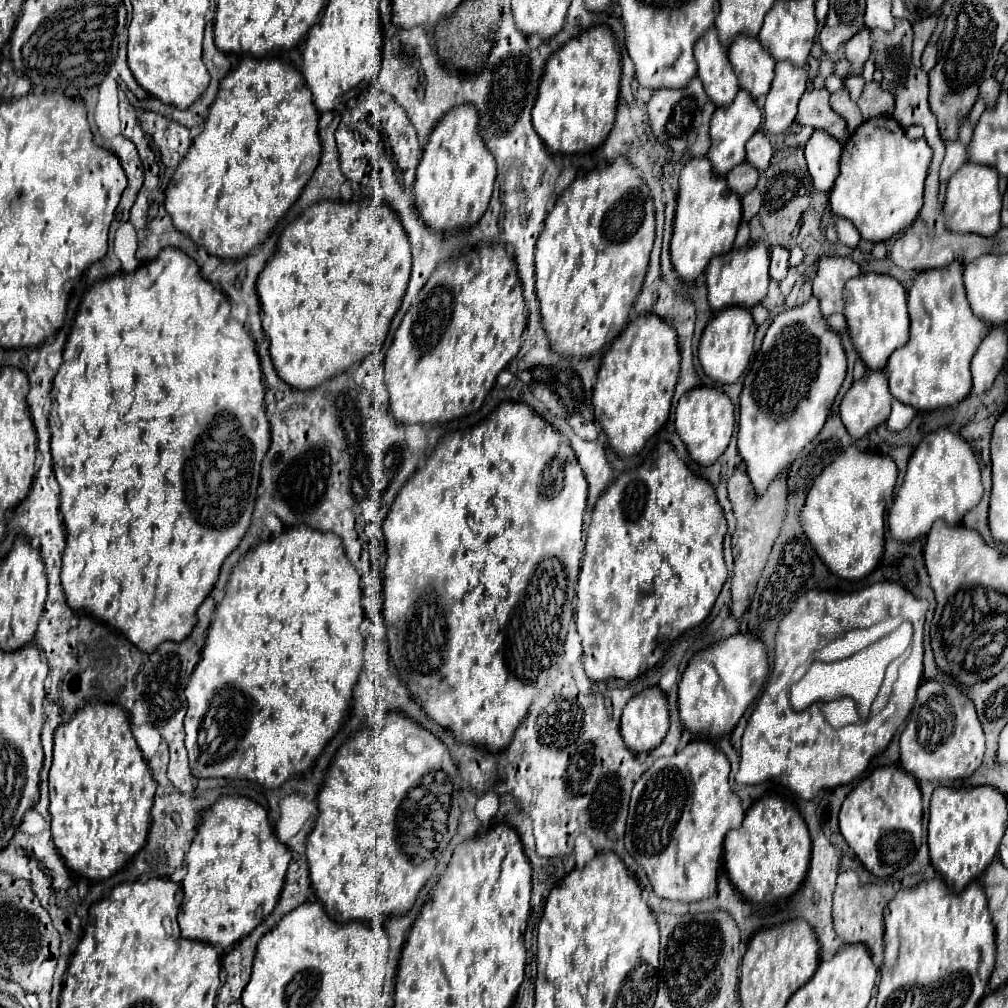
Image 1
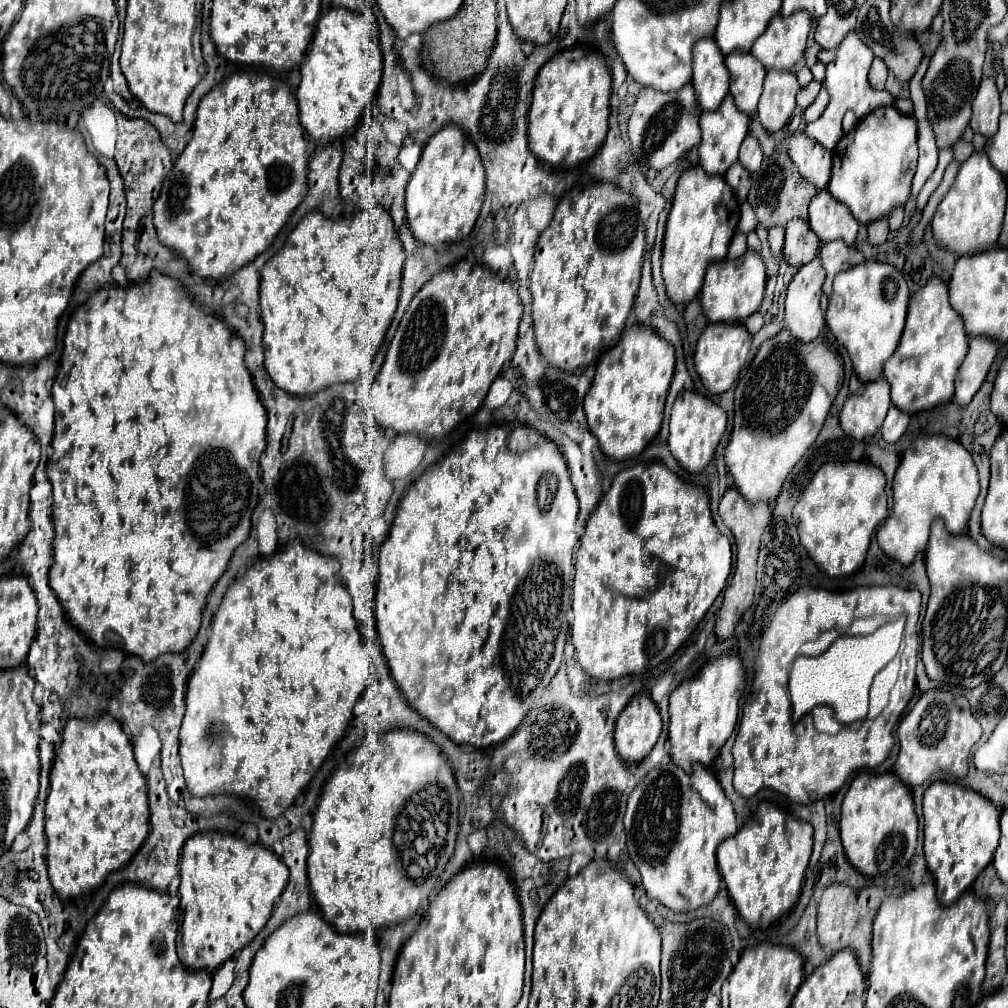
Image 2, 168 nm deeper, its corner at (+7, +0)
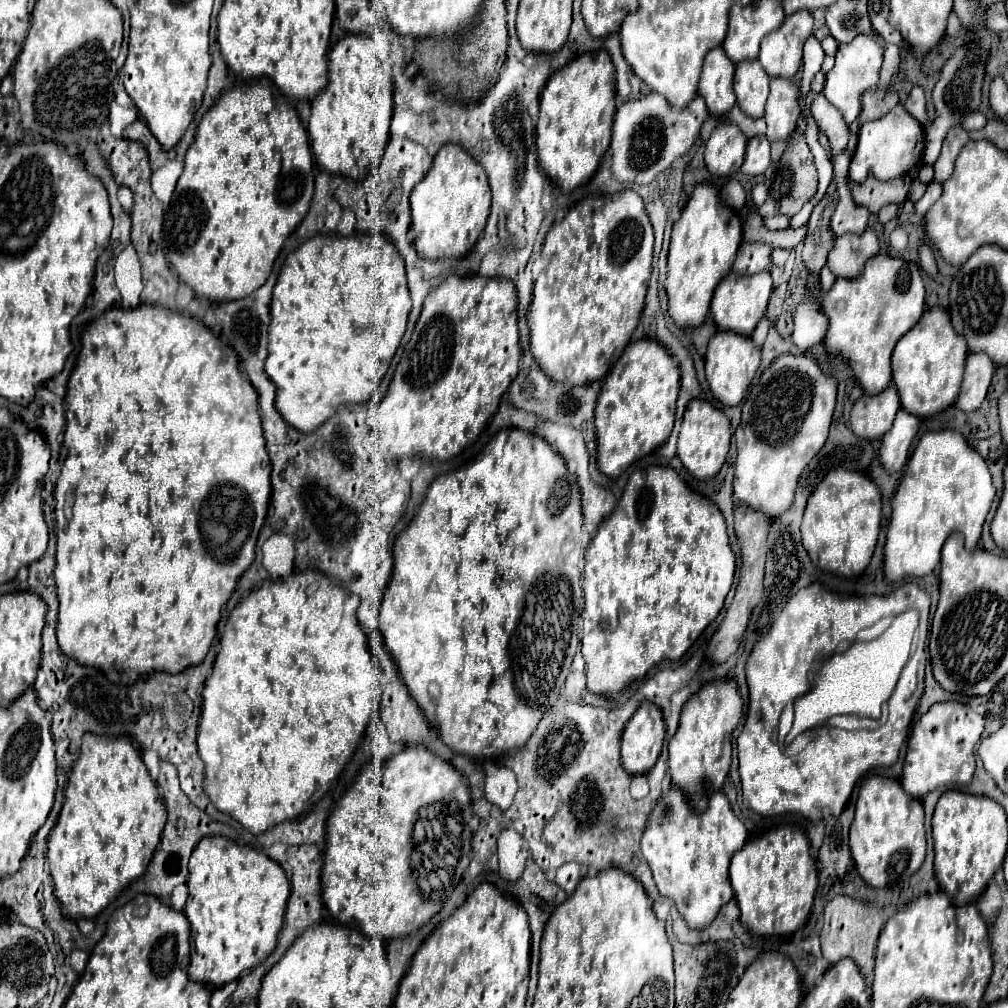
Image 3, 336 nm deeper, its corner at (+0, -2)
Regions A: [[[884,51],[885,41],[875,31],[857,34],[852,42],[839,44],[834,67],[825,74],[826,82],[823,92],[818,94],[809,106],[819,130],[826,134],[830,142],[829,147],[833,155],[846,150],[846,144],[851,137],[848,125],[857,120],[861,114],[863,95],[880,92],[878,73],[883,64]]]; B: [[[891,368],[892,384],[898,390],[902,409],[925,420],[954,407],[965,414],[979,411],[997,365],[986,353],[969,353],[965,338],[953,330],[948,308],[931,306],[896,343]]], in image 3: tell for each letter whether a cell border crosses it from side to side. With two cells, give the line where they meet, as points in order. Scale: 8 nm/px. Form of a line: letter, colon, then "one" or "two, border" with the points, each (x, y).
A: two, border (821, 94), (839, 111), (847, 125)
B: two, border (969, 353), (964, 362), (960, 391), (954, 406)

